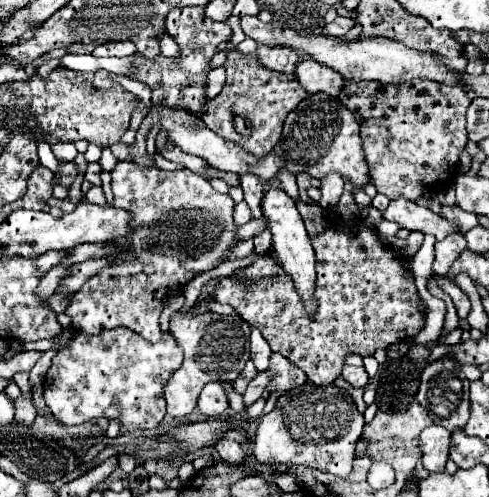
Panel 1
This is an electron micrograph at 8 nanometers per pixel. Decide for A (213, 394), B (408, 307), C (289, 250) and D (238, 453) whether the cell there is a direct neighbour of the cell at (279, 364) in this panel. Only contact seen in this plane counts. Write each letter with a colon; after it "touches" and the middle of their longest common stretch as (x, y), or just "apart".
A: apart
B: touches (292, 363)
C: apart
D: apart

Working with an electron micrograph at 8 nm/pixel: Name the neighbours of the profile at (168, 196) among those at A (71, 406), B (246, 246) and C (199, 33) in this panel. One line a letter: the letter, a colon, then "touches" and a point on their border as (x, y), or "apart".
A: touches (126, 328)
B: touches (230, 249)
C: apart

